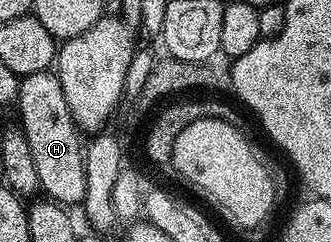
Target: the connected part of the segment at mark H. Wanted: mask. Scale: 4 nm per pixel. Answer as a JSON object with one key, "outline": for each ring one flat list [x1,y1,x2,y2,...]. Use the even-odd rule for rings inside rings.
{"outline":[[45,69,21,78,18,82,17,109,22,120,20,128,28,139,28,151,32,151,32,163,36,163,41,192,63,207,81,206,86,189,84,137,72,119,57,72]]}

